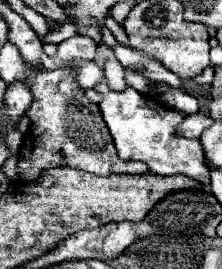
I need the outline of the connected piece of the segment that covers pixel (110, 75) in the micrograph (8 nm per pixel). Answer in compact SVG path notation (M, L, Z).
M108 52L106 58L104 58L104 76L106 76L106 82L110 86L110 90L114 92L122 92L128 88L128 82L124 78L124 68L122 64L116 60L114 52Z

